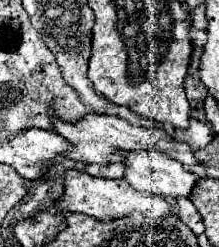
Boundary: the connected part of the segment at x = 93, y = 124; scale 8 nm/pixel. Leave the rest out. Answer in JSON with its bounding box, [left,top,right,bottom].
[52,113,198,165]

